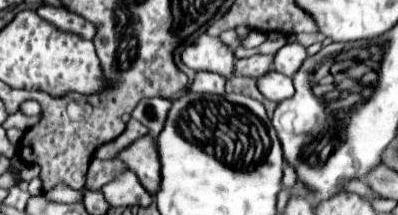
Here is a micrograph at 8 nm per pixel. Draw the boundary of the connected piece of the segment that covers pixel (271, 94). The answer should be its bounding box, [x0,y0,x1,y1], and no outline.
[257,72,295,102]

